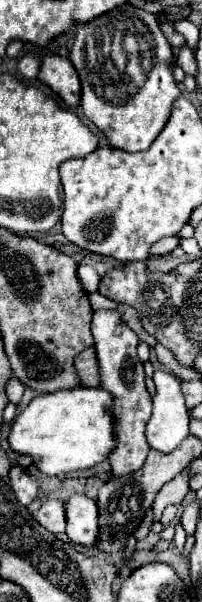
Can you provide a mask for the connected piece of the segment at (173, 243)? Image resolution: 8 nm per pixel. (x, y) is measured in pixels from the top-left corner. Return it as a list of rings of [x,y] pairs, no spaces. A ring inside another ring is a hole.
[[[177,236],[164,237],[154,243],[150,249],[150,255],[163,255],[173,251],[180,243]]]

